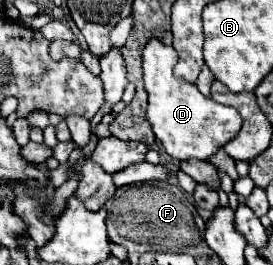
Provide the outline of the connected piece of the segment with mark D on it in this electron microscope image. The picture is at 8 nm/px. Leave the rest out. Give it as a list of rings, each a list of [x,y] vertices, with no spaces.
[[[149,39],[147,47],[143,49],[143,79],[145,89],[149,93],[149,107],[147,107],[147,119],[153,127],[155,137],[163,143],[165,151],[183,161],[183,159],[209,159],[219,147],[223,147],[229,139],[233,139],[241,129],[241,115],[227,105],[219,105],[217,101],[205,97],[199,93],[199,89],[193,83],[187,83],[173,75],[173,67],[177,63],[177,51],[171,45],[165,45],[161,39]]]

